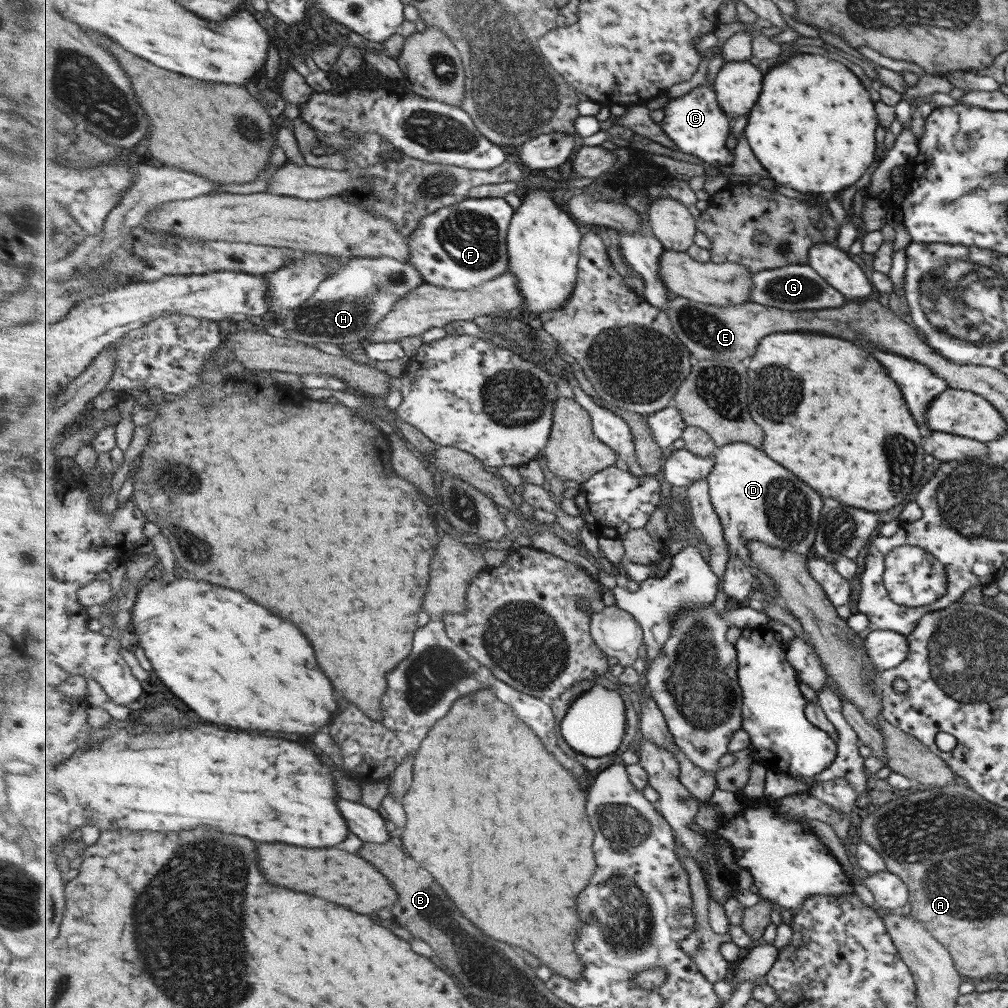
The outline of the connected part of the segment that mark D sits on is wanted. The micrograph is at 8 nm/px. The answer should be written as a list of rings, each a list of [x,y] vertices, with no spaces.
[[[745,442],[730,443],[719,448],[714,455],[716,467],[708,477],[712,500],[716,511],[722,517],[726,537],[735,554],[733,562],[728,564],[723,588],[729,604],[738,602],[738,607],[746,608],[749,599],[755,594],[757,584],[749,542],[760,540],[787,552],[810,554],[814,548],[814,536],[817,536],[816,528],[819,528],[822,500],[810,486],[804,484],[804,480],[798,480],[796,474],[792,474],[788,468],[770,458],[763,448],[756,445]]]

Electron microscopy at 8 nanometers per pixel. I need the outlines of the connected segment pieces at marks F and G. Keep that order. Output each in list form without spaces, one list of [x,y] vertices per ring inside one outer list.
[[[505,197],[468,198],[458,206],[442,208],[423,218],[420,226],[408,238],[412,245],[410,262],[422,271],[426,281],[448,289],[472,289],[502,276],[510,270],[508,237],[516,211]]]
[[[804,264],[757,272],[756,287],[752,288],[752,302],[798,312],[798,310],[838,308],[849,301],[842,292],[830,286],[809,264]]]

